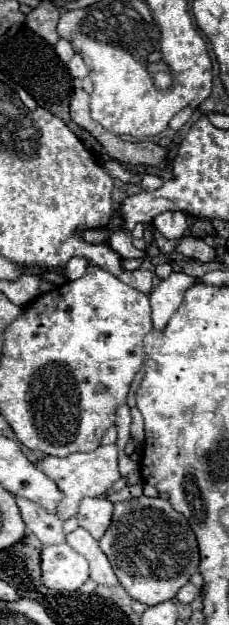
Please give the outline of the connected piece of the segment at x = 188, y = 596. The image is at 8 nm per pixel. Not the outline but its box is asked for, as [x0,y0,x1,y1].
[176,583,200,603]

